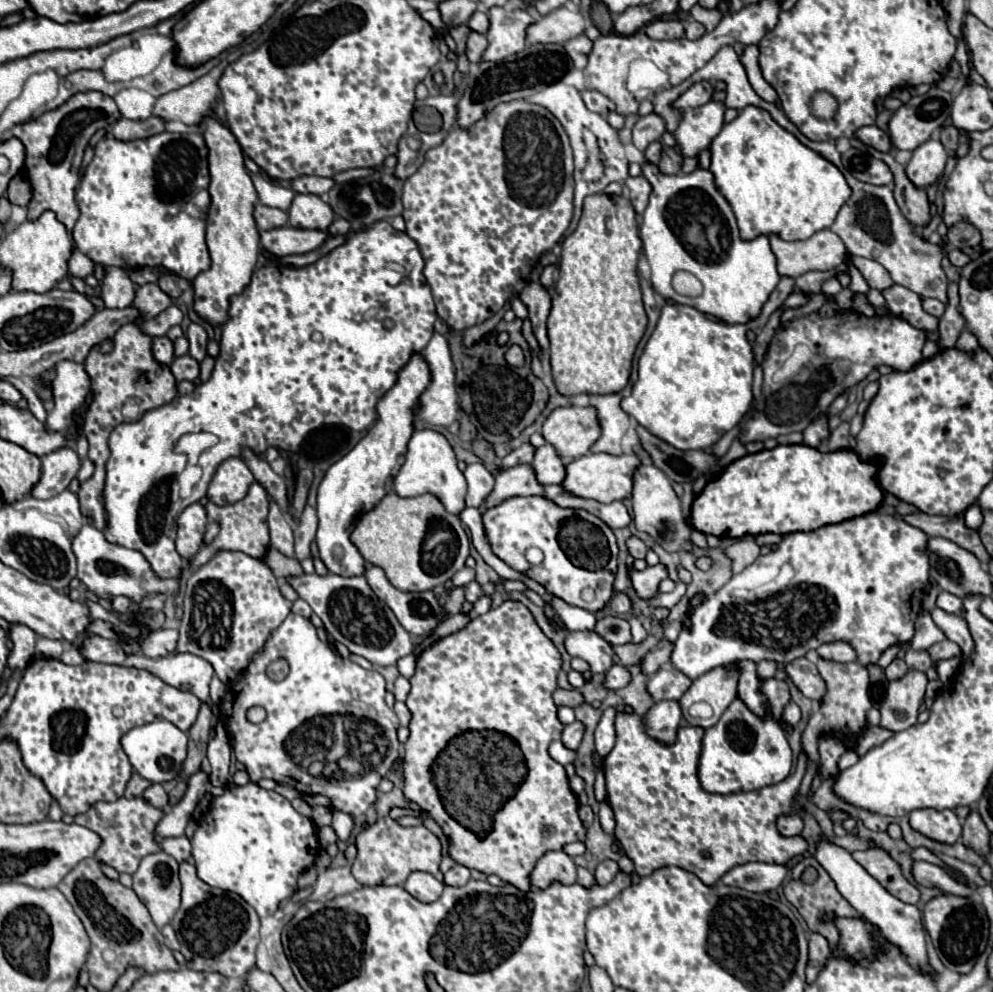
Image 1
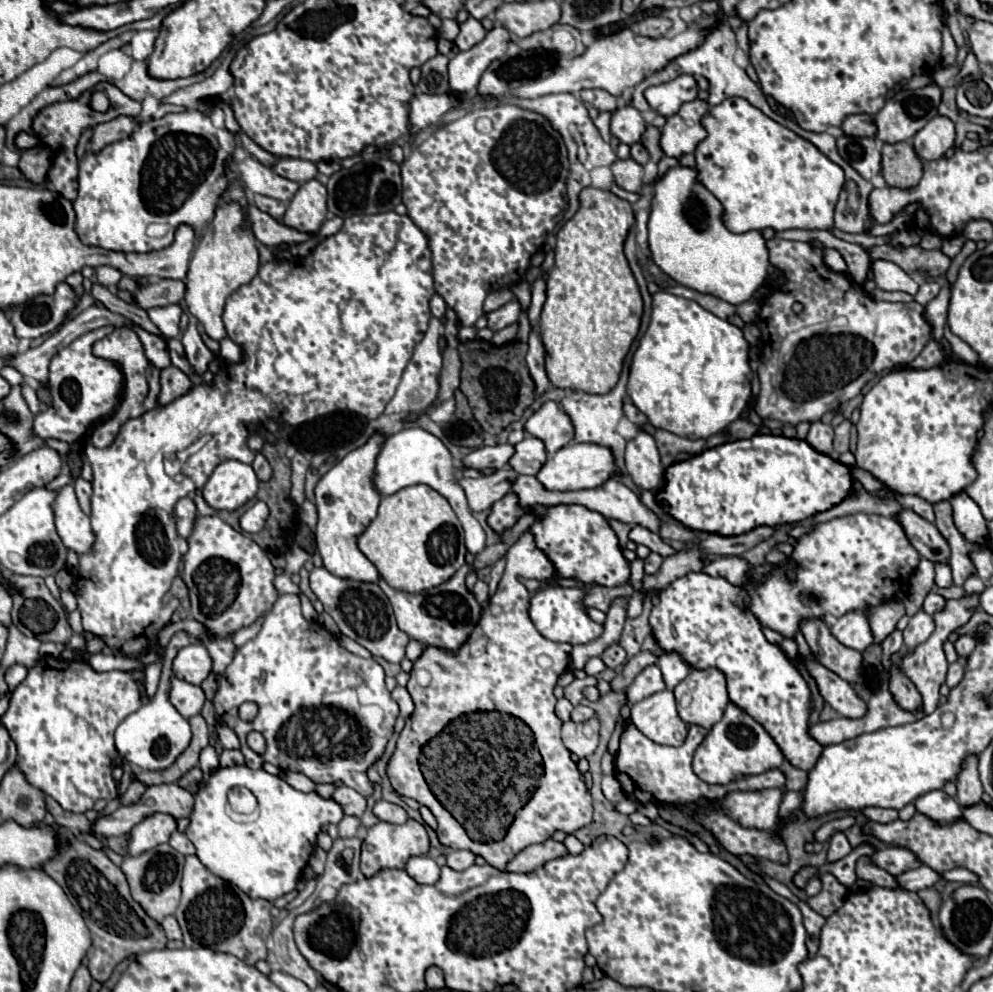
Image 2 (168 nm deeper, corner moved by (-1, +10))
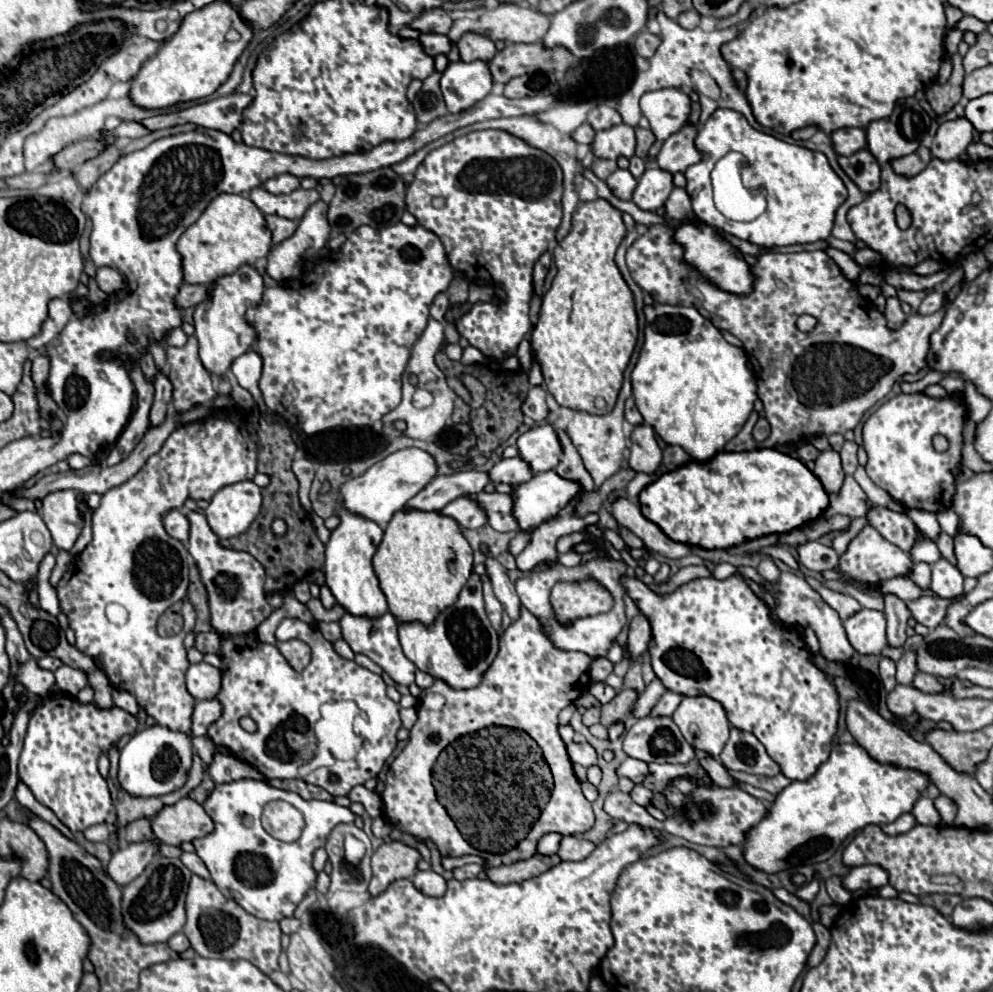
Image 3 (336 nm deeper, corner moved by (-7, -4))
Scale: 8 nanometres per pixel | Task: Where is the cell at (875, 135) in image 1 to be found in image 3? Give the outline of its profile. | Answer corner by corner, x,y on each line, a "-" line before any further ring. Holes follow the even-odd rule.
840,129
832,133
832,143
838,155
852,155
868,147
864,129

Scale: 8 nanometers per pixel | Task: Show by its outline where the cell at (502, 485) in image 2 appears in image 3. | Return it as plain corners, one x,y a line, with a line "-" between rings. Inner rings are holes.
460,497
452,503
448,503
444,509
442,509
444,515
452,517
458,521
458,525
466,527
466,529
478,529
482,525
488,523
488,515
486,511
482,509
482,505
470,497

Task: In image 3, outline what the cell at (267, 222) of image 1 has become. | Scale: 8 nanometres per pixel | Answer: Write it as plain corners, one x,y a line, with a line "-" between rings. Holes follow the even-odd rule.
266,215
266,223
268,223
268,229
272,231
272,243
274,245
282,243
284,239
288,239
296,231
294,221
278,217
278,215

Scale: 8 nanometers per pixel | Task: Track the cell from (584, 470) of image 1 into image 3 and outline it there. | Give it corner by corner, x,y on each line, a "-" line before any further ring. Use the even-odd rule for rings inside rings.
546,471
534,475
528,483
514,489
514,515
520,529
530,531
538,527
544,519
554,517
582,491
580,483
574,479
564,479
556,471

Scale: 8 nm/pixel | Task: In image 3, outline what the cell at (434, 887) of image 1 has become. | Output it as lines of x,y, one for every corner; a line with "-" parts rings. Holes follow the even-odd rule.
418,871
412,877
412,883
428,897
442,897
446,893
446,881
436,871

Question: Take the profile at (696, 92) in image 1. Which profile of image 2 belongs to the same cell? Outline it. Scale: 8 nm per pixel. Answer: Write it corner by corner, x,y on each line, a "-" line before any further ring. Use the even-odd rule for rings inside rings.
682,75
676,77
674,81
656,85
656,87
648,87
644,91
644,97
648,101
648,105
662,117
672,117
674,113
678,113
680,105
686,101
694,101
698,93
696,81
692,75

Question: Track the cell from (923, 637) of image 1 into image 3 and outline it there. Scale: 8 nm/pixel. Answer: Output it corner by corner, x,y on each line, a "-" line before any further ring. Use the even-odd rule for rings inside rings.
908,649
908,651
904,651
904,655
902,655
902,659
898,661
898,665
896,665
896,681
900,683
900,685
910,685
912,683
912,679
914,679
914,675
918,673
918,667
916,667
916,651
912,651
912,649

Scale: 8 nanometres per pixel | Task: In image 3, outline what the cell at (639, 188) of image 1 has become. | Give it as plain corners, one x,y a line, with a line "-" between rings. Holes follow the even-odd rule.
616,169
608,179
606,179
608,187
612,189
612,193
622,199
622,201
632,201
632,193
636,189
636,179
628,169

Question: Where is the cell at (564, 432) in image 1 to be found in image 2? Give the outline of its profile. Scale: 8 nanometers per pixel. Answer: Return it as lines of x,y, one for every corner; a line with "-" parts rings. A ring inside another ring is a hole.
546,401
526,423
524,431
540,439
546,447
546,453
552,457
568,441
574,439
574,427
570,417
554,401

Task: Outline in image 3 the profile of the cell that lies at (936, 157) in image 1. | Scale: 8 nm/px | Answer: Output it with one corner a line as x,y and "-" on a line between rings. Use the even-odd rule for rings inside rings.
968,119
940,123
934,135
934,141
930,145
932,157
940,161
958,159
966,151
966,147
972,143
972,133
974,133
974,127

